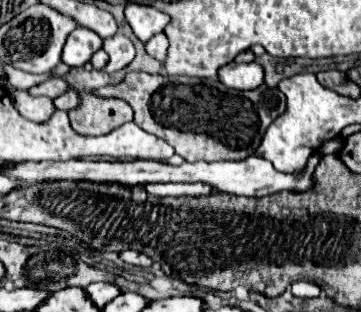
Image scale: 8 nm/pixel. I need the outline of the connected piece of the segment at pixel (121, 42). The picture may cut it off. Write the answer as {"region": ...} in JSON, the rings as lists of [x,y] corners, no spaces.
{"region":[[[120,33],[114,35],[112,39],[106,39],[102,47],[110,55],[108,65],[102,69],[106,73],[120,71],[120,69],[124,69],[134,59],[134,45],[132,45],[132,41],[128,37],[120,35]]]}

